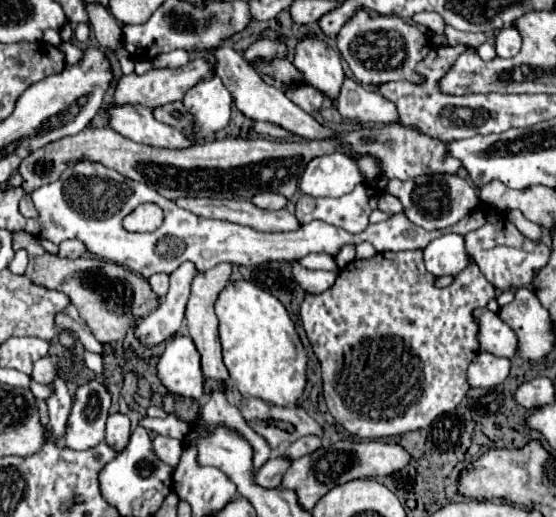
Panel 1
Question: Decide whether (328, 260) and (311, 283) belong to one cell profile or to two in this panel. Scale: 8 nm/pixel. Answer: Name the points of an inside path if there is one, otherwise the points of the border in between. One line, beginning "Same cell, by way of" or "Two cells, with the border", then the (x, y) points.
Two cells, with the border (299, 261), (304, 267), (306, 267), (306, 269), (313, 269), (314, 271), (320, 270), (338, 272)

